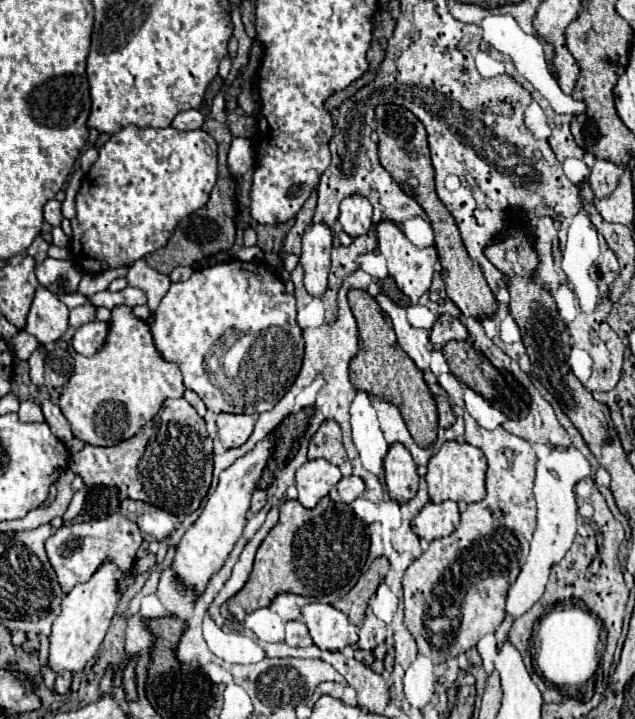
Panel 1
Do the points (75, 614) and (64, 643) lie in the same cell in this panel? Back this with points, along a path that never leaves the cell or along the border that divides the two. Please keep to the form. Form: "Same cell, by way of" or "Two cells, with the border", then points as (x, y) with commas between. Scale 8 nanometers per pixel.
Same cell, by way of (70, 641)

